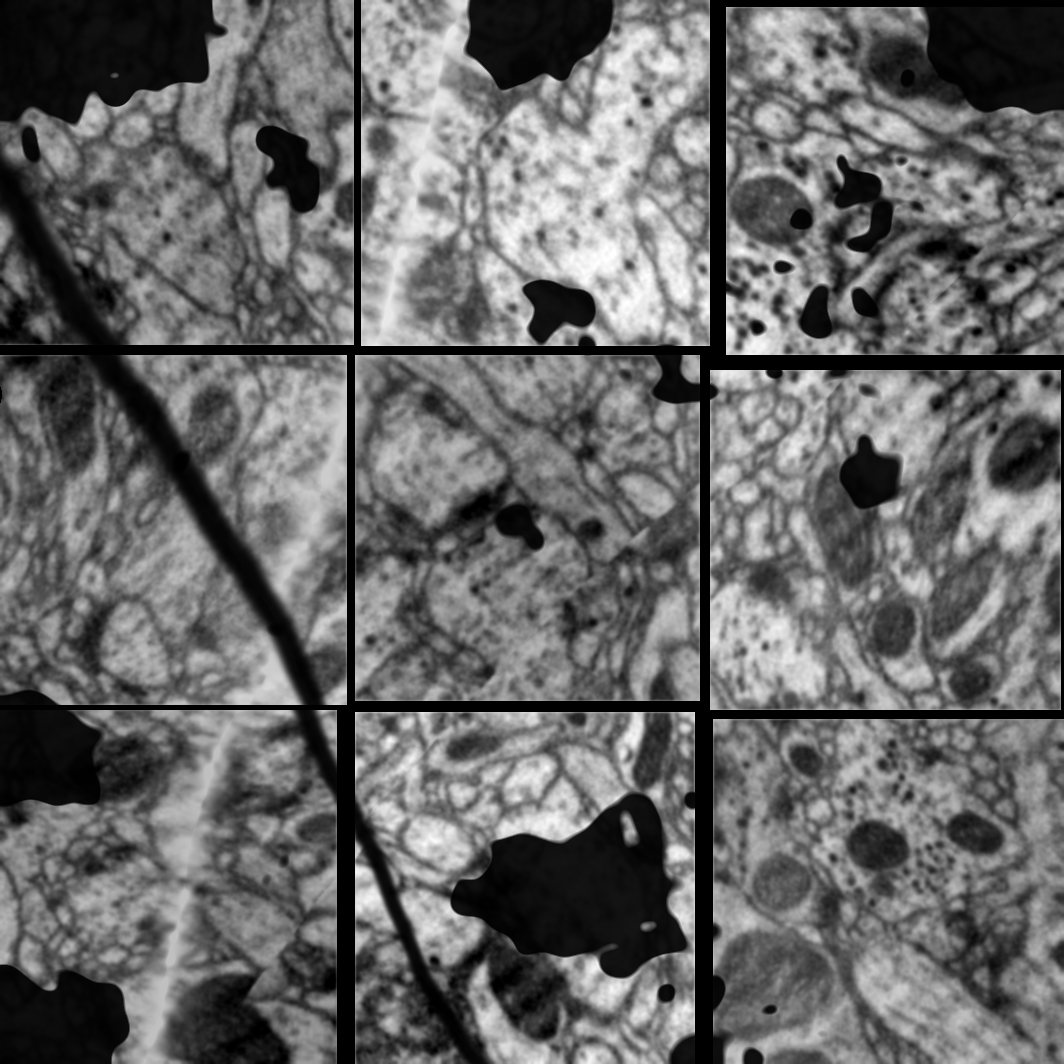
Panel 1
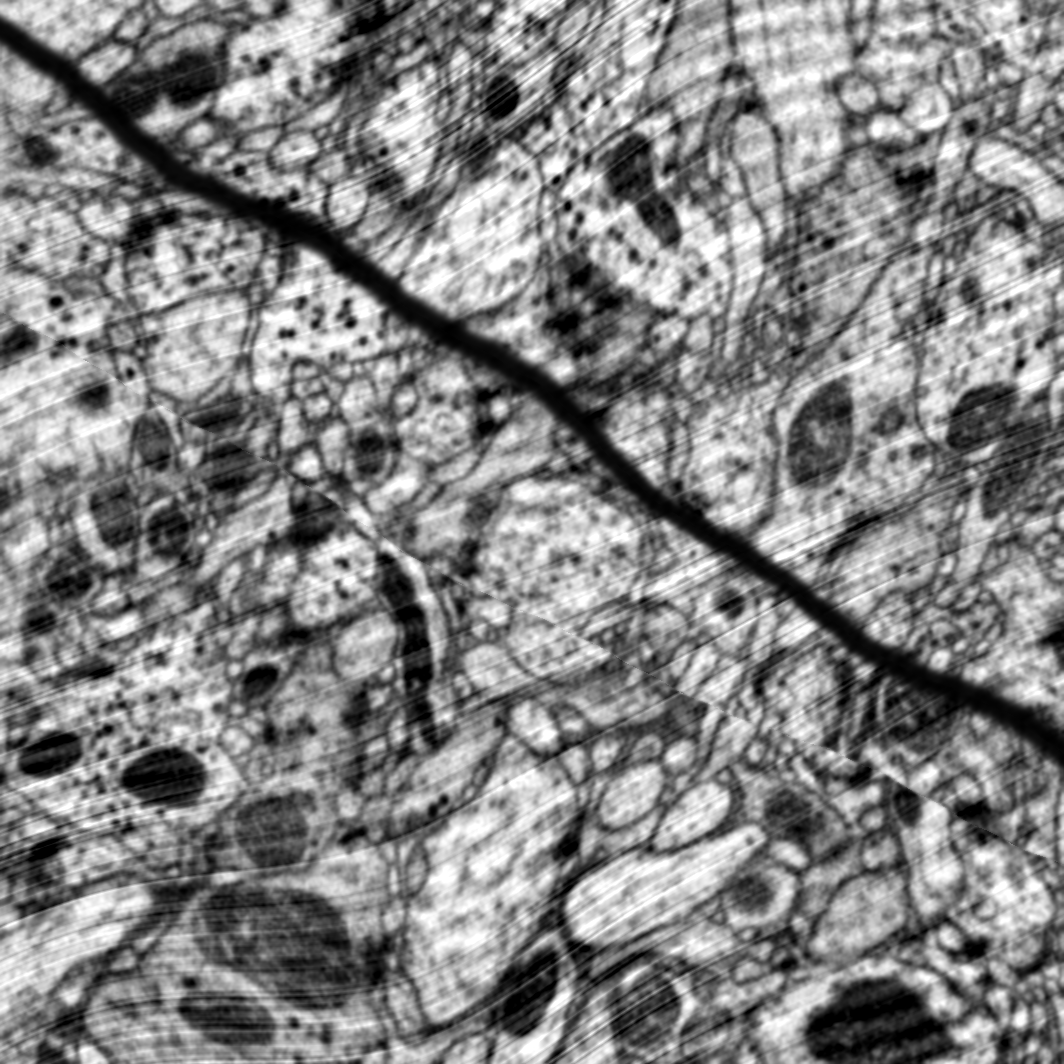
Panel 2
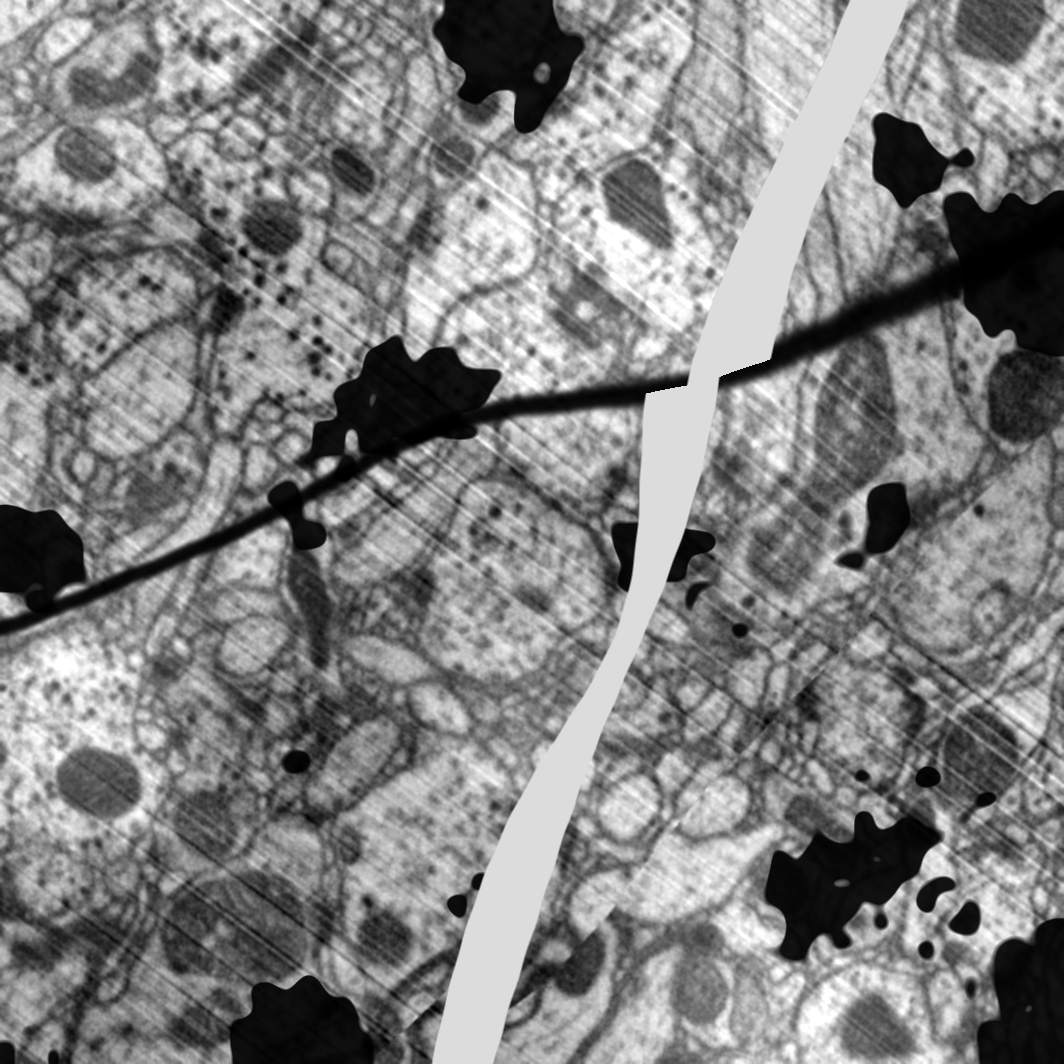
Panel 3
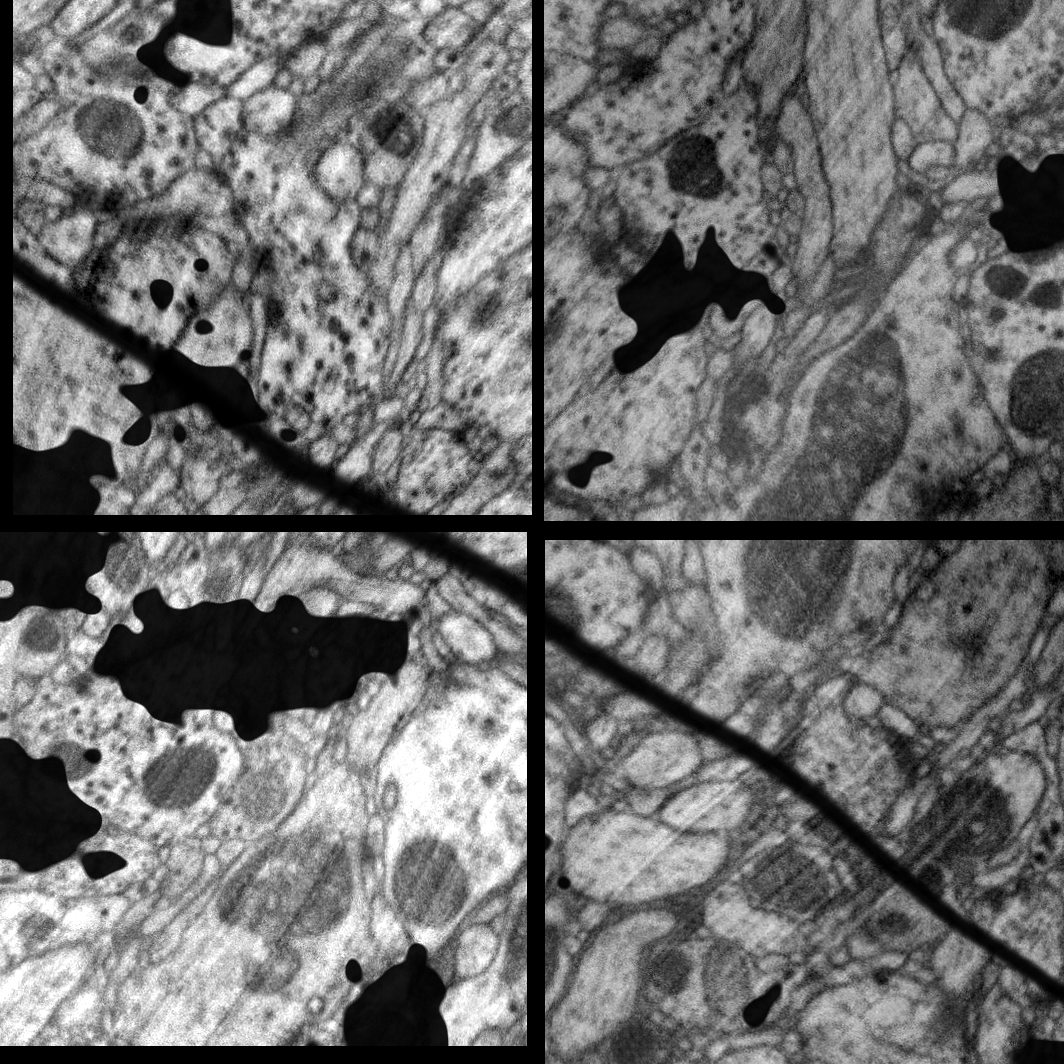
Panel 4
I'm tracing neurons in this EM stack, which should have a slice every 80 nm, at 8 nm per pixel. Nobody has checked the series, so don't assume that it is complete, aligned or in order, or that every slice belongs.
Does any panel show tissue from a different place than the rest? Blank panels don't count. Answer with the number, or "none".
none

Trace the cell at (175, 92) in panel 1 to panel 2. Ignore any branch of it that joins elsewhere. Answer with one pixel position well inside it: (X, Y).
(858, 93)

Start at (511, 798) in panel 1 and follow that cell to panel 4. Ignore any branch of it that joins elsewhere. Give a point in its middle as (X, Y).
(472, 642)

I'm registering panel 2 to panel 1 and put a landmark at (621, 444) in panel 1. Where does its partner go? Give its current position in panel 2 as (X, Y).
(455, 420)

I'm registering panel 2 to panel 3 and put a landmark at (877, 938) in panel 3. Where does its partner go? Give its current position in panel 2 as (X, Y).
(883, 936)

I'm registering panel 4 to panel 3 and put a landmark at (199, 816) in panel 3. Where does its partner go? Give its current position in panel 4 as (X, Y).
(257, 786)

